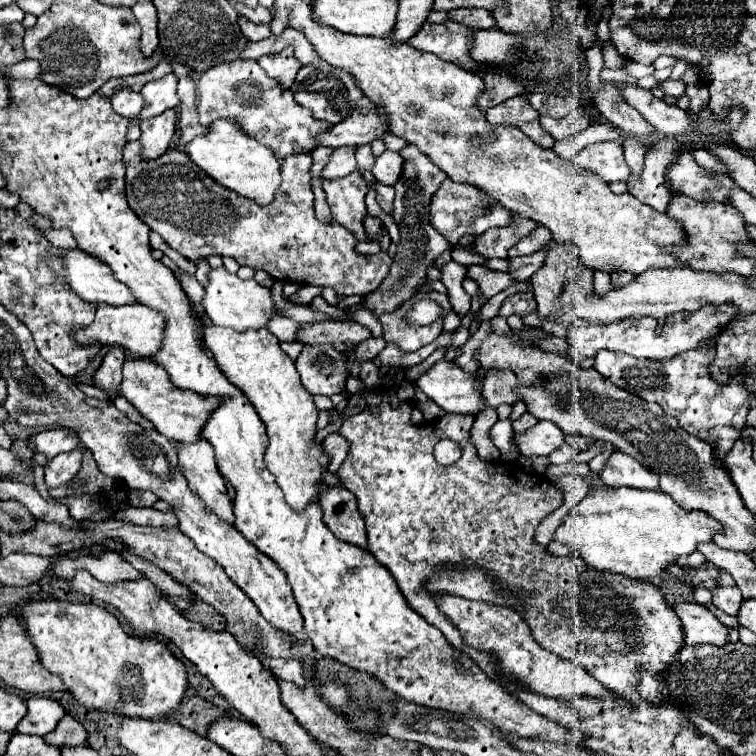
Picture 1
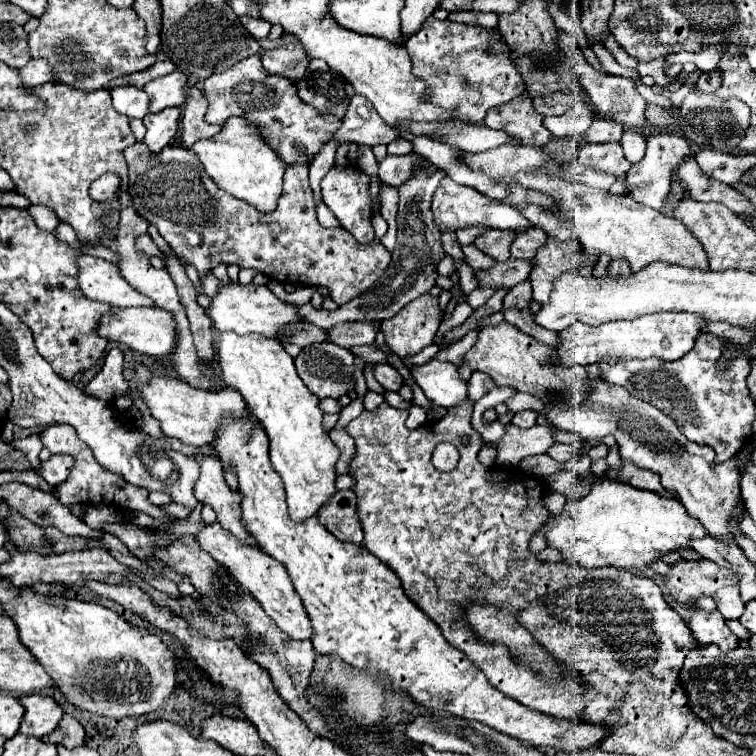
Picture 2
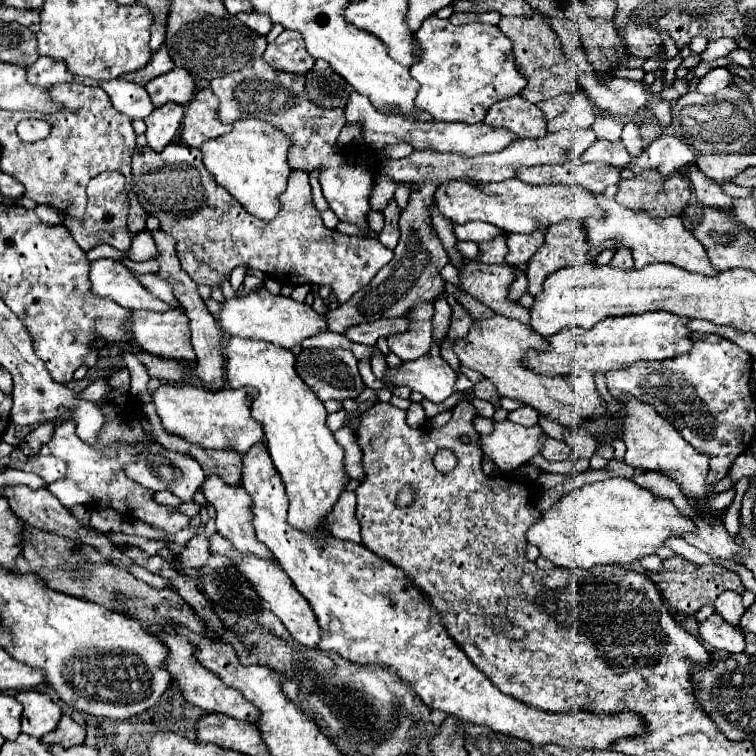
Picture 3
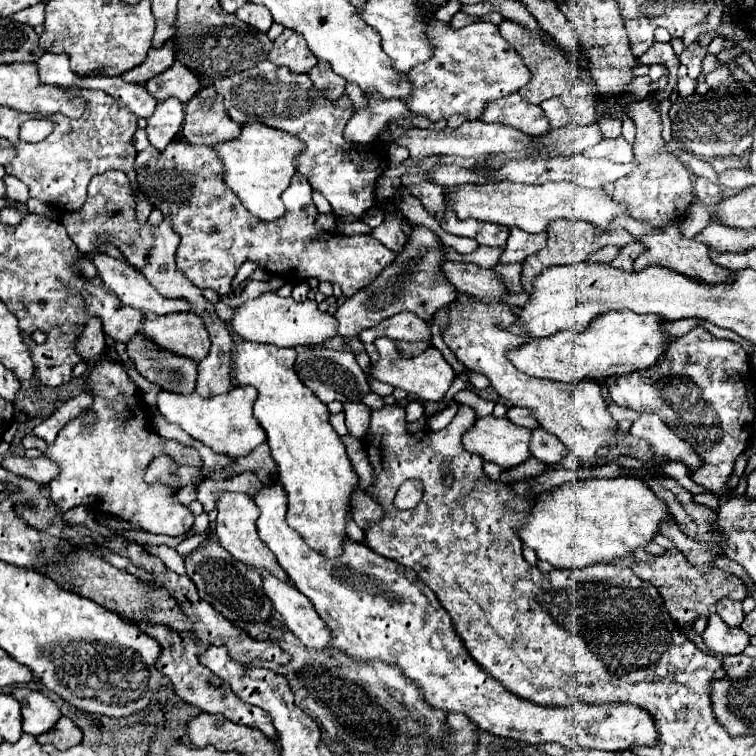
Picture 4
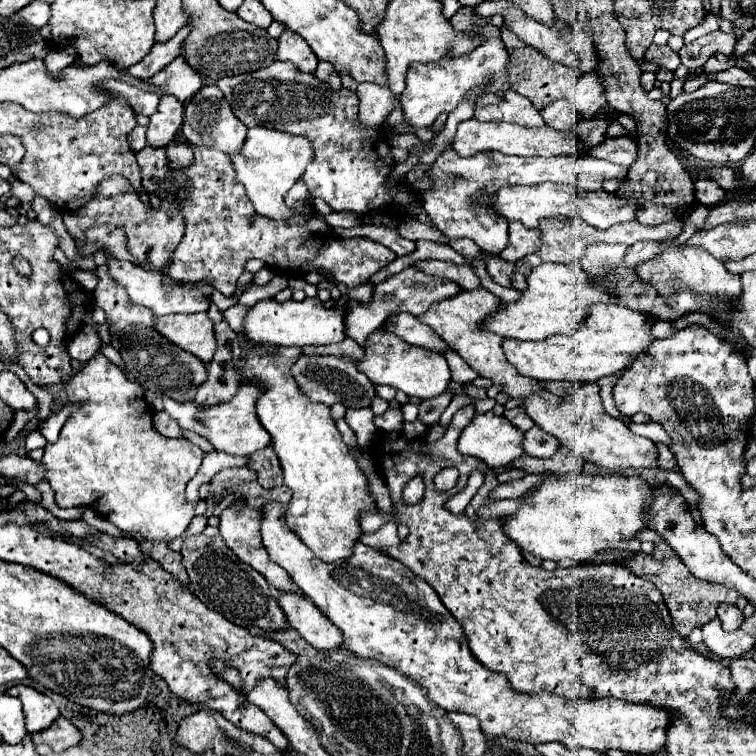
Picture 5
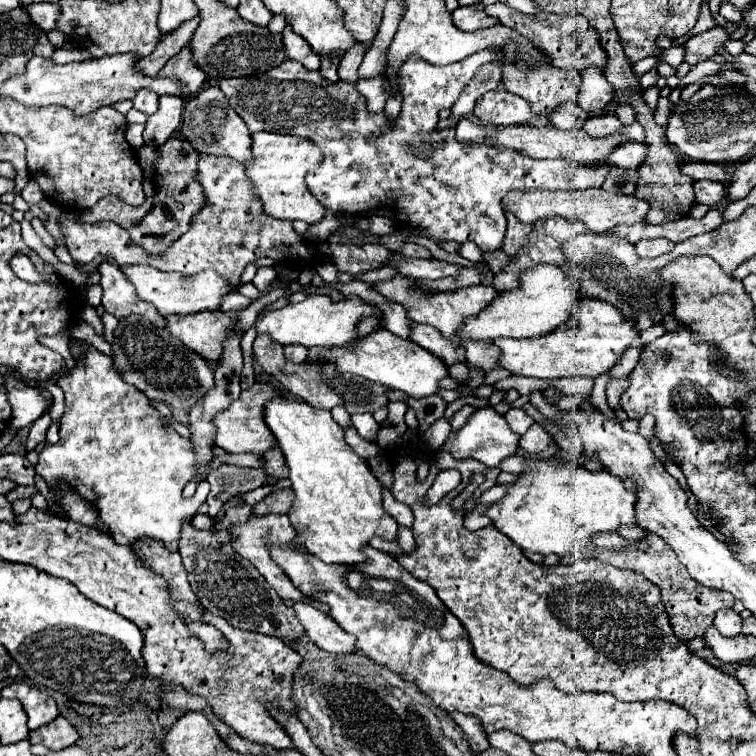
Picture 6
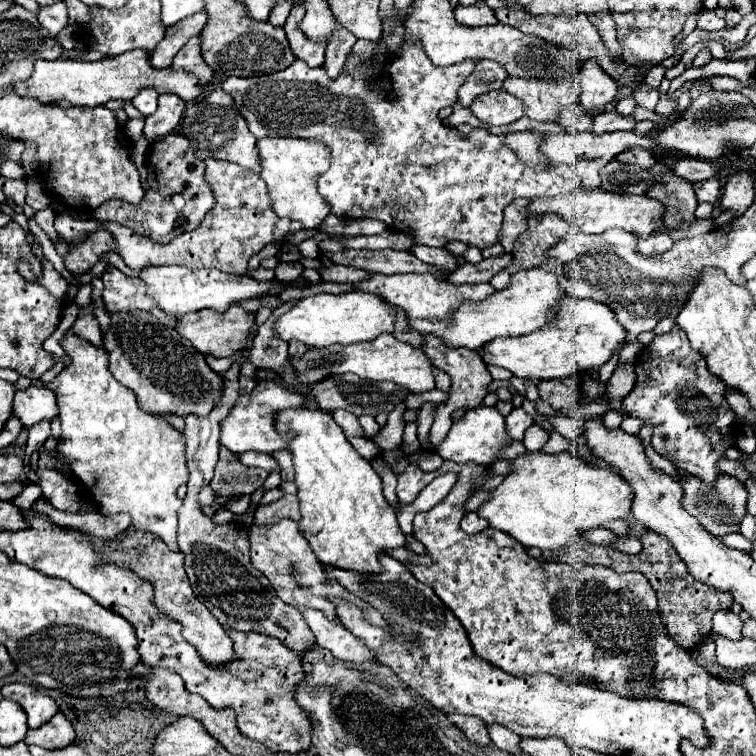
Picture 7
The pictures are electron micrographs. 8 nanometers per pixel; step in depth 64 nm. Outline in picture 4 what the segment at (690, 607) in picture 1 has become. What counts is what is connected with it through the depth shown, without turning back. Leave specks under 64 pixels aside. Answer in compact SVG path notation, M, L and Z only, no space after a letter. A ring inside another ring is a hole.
M718 614L708 618L708 626L702 634L704 644L714 654L740 654L748 646L748 638L742 628L730 628Z

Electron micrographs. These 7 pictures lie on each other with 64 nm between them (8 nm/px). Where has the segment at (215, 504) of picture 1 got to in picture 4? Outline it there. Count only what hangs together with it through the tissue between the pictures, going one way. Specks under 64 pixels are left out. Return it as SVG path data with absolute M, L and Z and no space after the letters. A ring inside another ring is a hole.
M218 492L216 494L218 500L216 500L216 510L218 510L218 518L216 518L216 536L220 540L220 544L236 558L236 560L242 560L244 564L250 564L250 566L256 566L256 568L268 568L274 576L280 576L280 578L288 578L284 574L284 570L278 566L276 562L276 556L272 556L270 548L256 536L256 504L252 502L252 498L248 494L242 494L242 492Z

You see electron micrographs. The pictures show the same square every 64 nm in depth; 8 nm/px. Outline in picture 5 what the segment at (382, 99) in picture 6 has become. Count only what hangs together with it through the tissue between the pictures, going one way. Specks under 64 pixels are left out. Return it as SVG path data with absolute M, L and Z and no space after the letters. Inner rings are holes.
M360 84L356 94L360 100L360 126L382 128L384 120L394 110L396 96L386 88L378 88L376 84Z

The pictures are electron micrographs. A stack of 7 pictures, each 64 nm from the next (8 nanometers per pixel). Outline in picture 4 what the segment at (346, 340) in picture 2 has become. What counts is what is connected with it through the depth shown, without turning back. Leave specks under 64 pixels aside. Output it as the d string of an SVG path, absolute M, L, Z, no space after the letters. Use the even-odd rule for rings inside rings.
M400 312L372 328L358 332L358 340L362 344L372 344L380 336L388 336L392 340L420 340L420 336L424 336L424 340L430 342L430 328L426 320L418 318L414 312Z

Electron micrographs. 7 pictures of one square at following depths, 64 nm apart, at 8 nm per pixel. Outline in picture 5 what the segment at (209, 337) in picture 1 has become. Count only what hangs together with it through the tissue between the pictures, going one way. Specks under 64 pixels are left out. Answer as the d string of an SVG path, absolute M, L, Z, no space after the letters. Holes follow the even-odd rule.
M252 346L242 358L240 372L246 382L262 388L256 414L272 436L272 448L284 472L284 484L292 490L292 498L286 506L286 524L320 560L336 562L352 554L352 544L356 544L362 532L358 512L372 510L376 504L368 494L366 476L360 472L334 426L330 408L308 400L308 396L296 388L290 368L300 354L302 350L296 346L274 348L272 352Z

